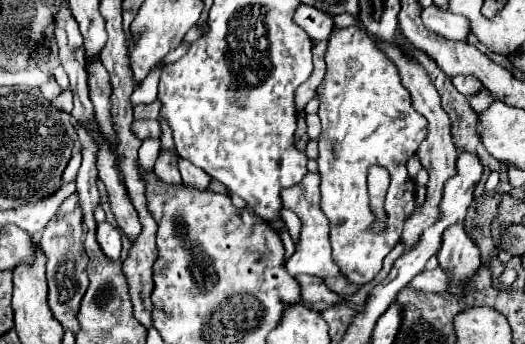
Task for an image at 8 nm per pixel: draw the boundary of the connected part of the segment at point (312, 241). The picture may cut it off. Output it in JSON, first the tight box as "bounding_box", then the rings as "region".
{"bounding_box":[281,173,343,279],"region":[[[307,173],[303,177],[301,183],[283,189],[281,191],[281,199],[283,205],[287,209],[291,209],[301,221],[303,221],[303,229],[301,229],[301,239],[297,243],[297,251],[295,255],[285,263],[287,271],[291,275],[315,275],[321,279],[329,279],[329,277],[341,277],[343,273],[337,269],[337,263],[331,257],[331,243],[329,243],[329,219],[325,217],[325,213],[321,211],[321,193],[319,193],[319,173]]]}

